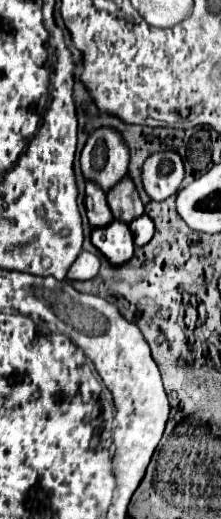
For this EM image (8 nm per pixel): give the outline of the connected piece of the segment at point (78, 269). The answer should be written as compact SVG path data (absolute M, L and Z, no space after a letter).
M82 251L80 257L74 261L74 265L70 267L68 279L70 281L88 281L88 279L92 279L92 277L98 275L98 269L100 269L98 255Z

